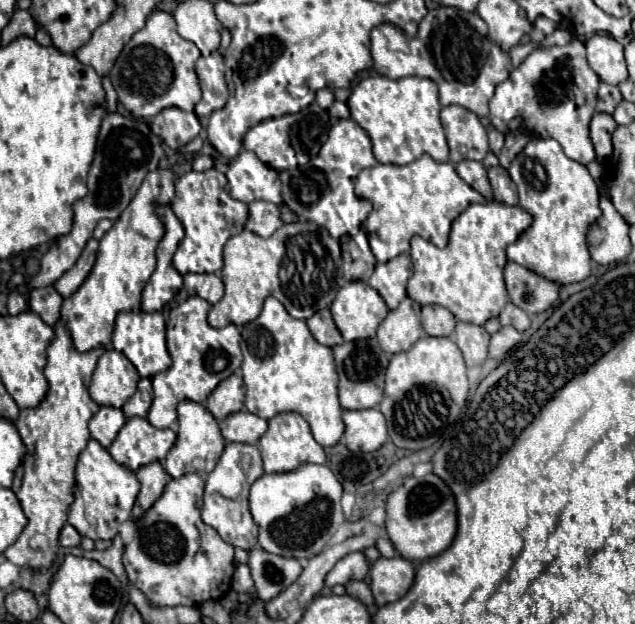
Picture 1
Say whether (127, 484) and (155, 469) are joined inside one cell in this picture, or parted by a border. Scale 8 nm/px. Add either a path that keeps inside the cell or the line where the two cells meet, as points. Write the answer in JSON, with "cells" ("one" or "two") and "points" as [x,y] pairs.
{"cells":"two","points":[[131,519],[132,510],[138,492],[140,491],[140,483],[137,479],[136,472]]}

